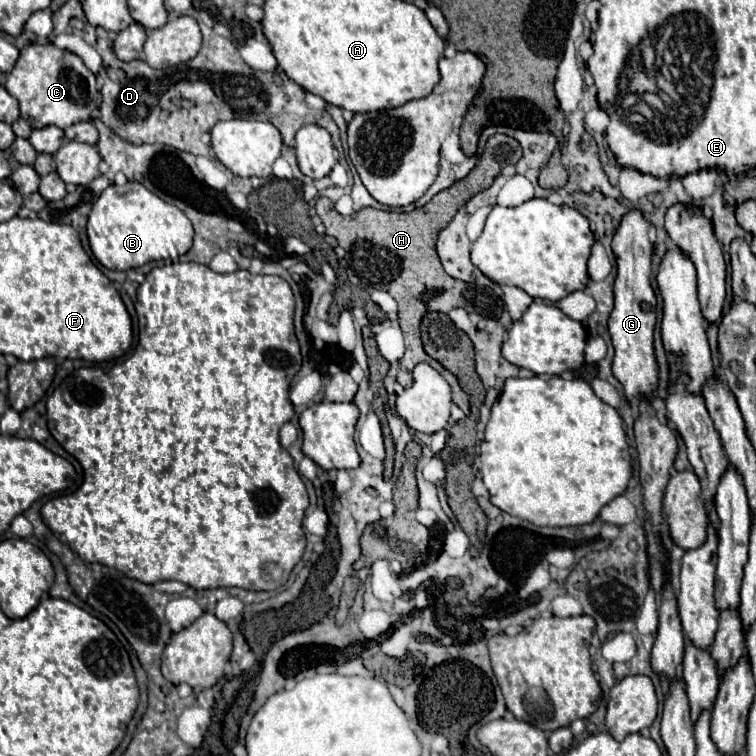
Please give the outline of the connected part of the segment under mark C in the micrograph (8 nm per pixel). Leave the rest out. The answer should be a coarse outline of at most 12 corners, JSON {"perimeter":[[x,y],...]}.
{"perimeter":[[29,44],[7,74],[31,128],[85,122],[99,102],[77,54]]}

